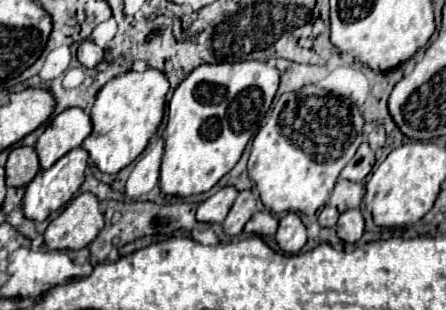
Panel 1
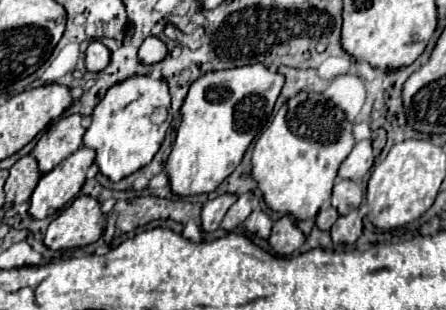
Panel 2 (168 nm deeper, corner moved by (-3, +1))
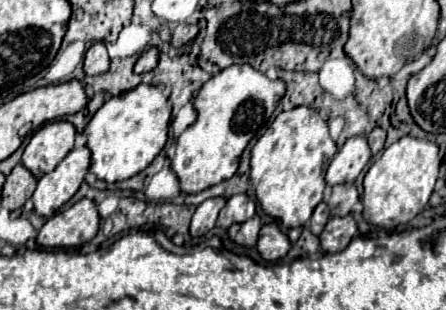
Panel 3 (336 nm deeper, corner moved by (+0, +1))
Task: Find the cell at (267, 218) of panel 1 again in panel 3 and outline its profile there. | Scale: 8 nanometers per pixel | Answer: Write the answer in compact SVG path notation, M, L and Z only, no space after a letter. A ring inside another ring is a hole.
M254 215L252 219L248 219L246 223L242 225L232 225L228 229L228 237L230 241L234 241L236 245L240 247L254 247L256 241L258 241L258 231L260 231L262 223L260 223L260 217Z

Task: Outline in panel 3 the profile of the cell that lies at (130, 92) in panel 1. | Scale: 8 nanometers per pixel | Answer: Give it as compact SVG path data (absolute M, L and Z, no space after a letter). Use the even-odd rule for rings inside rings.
M138 85L132 91L116 95L96 111L96 115L84 129L84 135L88 139L86 147L92 153L90 171L106 183L134 177L136 173L146 169L166 145L168 125L170 105L158 87Z

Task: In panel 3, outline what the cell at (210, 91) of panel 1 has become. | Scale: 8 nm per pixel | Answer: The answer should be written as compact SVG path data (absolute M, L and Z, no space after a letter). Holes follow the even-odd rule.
M232 65L212 79L208 79L200 93L194 99L194 107L198 111L198 119L192 127L188 127L176 141L176 155L172 159L172 169L180 179L180 189L182 193L198 193L204 191L212 185L218 185L226 179L230 179L240 165L240 155L246 149L246 145L264 129L272 117L272 111L280 103L282 95L286 93L284 81L282 79L268 79L264 73L256 71L250 65Z

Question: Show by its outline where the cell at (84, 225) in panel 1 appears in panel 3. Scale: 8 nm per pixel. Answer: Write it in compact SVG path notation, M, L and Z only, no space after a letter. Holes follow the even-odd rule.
M80 199L78 203L74 203L70 209L60 211L56 215L52 215L44 227L40 229L36 243L40 247L76 247L76 245L84 245L88 243L100 229L100 215L96 211L94 201L90 199Z

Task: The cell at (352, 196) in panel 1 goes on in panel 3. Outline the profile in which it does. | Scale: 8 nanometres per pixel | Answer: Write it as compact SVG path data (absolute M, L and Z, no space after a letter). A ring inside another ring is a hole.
M344 183L344 185L334 185L332 189L332 197L328 201L330 207L330 215L348 215L354 207L354 203L358 201L358 191L352 183Z

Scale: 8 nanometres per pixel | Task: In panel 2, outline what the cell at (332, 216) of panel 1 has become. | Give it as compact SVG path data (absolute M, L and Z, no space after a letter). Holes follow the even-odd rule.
M325 203L325 205L321 207L321 211L317 213L317 227L319 227L319 229L331 229L331 225L337 221L337 217L339 217L337 209L331 207L329 203Z

